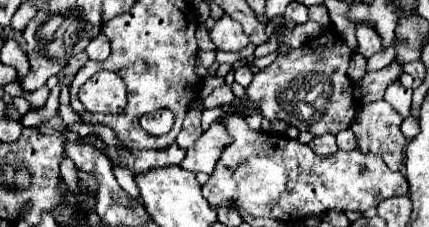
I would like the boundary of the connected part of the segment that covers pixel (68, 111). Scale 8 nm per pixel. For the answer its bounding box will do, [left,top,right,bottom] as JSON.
[58,105,83,125]

